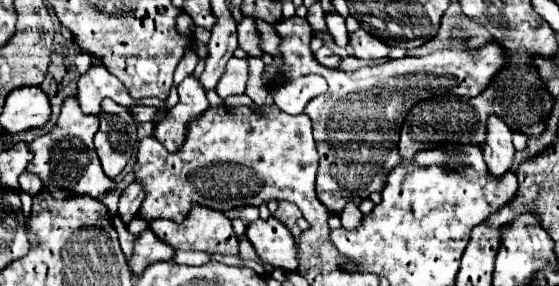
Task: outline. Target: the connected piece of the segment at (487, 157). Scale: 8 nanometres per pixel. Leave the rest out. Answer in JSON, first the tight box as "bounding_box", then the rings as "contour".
{"bounding_box":[482,118,516,178],"contour":[[[490,118],[486,138],[486,146],[482,146],[484,162],[488,166],[488,172],[494,178],[500,178],[506,172],[510,172],[514,162],[516,150],[512,146],[512,132],[508,126],[502,124],[500,118]]]}

